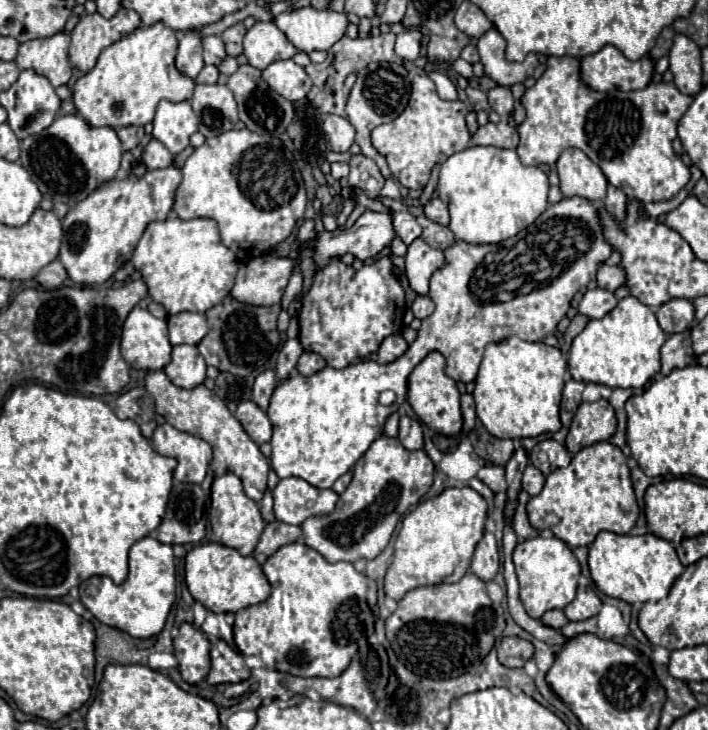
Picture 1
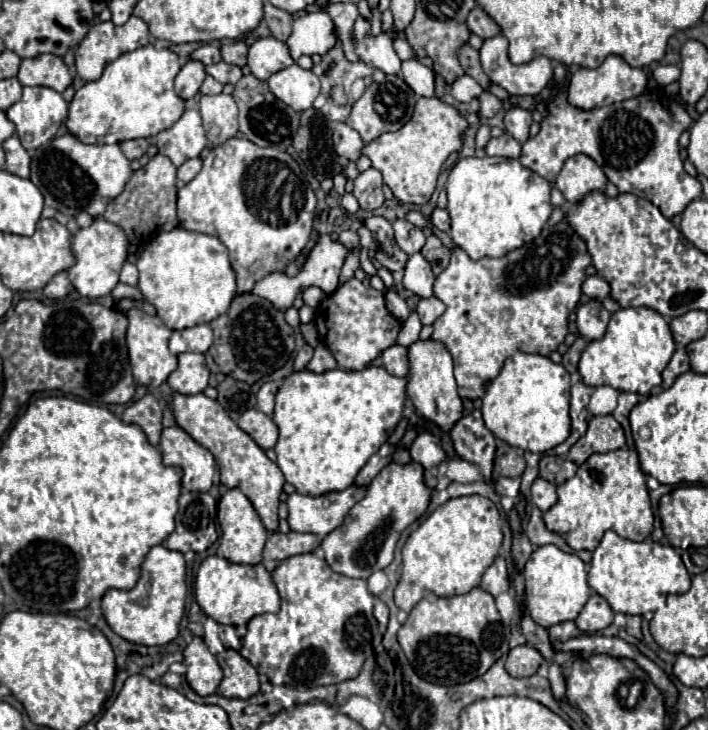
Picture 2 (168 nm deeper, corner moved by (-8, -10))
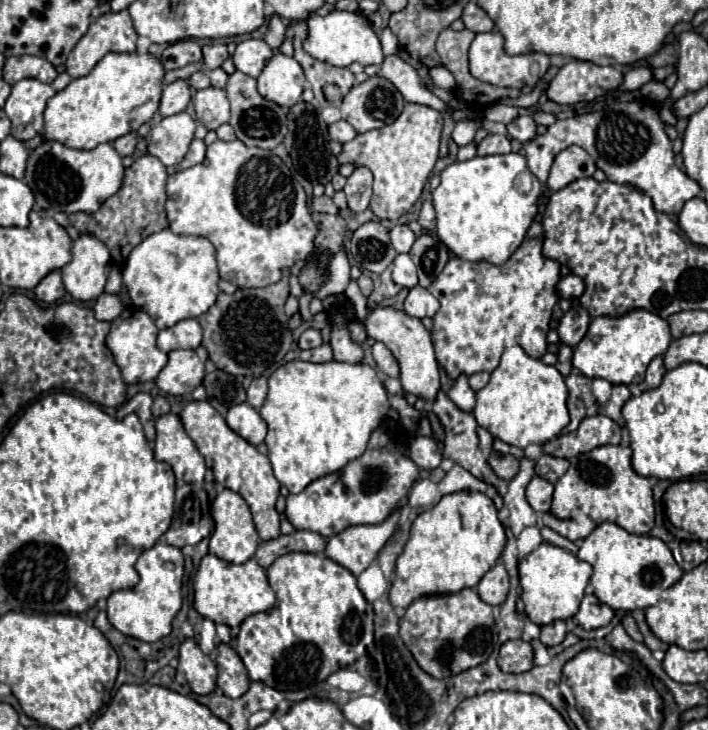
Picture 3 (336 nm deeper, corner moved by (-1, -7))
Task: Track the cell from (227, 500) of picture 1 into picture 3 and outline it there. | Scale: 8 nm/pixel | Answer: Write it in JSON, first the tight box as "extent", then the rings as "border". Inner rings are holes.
{"extent":[210,488,260,564],"border":[[[226,488],[211,503],[211,516],[214,518],[214,534],[210,536],[210,554],[216,554],[218,558],[232,564],[242,564],[250,560],[260,544],[260,538],[254,528],[252,514],[246,500],[238,496],[238,492]]]}

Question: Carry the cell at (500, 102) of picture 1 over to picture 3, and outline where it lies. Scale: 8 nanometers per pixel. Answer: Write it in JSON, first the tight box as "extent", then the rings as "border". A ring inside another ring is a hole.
{"extent":[508,116,536,142],"border":[[[518,116],[512,124],[508,124],[508,134],[518,142],[530,142],[536,136],[536,122],[532,116]]]}

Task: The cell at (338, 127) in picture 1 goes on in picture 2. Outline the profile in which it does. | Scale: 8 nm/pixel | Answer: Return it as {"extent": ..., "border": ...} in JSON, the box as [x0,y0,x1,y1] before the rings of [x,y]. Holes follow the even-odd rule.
{"extent":[333,123,363,161],"border":[[[339,123],[333,131],[333,147],[337,151],[339,157],[349,159],[349,161],[357,161],[361,157],[363,151],[363,139],[361,135],[351,129],[347,123]]]}

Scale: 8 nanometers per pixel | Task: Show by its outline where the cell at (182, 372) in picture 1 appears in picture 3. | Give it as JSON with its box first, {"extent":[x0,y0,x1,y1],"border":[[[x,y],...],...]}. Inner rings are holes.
{"extent":[156,350,204,396],"border":[[[174,350],[168,354],[168,364],[156,378],[156,386],[172,396],[184,396],[202,384],[204,364],[192,350]]]}

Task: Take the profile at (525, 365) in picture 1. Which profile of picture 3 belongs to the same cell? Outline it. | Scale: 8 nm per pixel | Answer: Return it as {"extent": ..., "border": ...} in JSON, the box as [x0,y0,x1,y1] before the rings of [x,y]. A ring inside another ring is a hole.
{"extent":[472,346,570,448],"border":[[[510,346],[498,368],[490,374],[490,382],[476,392],[476,408],[472,414],[492,436],[506,444],[526,448],[528,444],[546,444],[568,426],[570,414],[566,400],[568,388],[554,366],[528,356],[520,346]]]}

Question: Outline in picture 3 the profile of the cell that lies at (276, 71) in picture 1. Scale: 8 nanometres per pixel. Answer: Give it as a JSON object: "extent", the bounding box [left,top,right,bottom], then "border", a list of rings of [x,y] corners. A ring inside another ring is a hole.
{"extent":[258,54,304,106],"border":[[[274,54],[262,74],[258,76],[258,92],[278,106],[294,106],[304,90],[304,72],[302,66],[284,54]]]}

